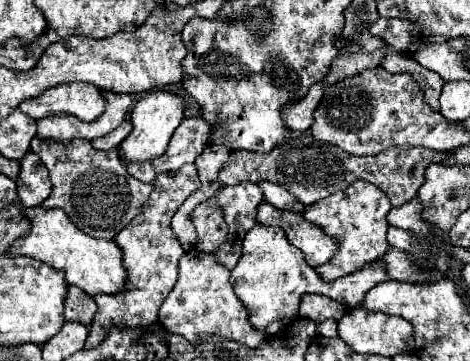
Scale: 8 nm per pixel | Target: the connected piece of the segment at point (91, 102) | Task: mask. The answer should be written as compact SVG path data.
M87 82L59 84L39 96L19 104L19 110L35 120L49 114L73 114L83 122L97 120L105 112L107 100L101 90Z

